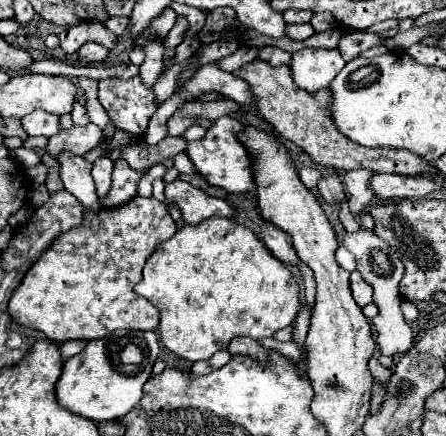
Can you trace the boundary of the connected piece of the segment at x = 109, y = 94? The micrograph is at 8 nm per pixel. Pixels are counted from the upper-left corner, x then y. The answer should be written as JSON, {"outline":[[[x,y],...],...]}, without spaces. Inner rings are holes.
{"outline":[[[140,75],[122,81],[122,79],[104,79],[98,83],[98,99],[102,103],[102,107],[108,111],[108,117],[116,123],[118,129],[132,133],[136,137],[142,137],[146,133],[148,121],[154,115],[158,103],[156,103],[156,95],[150,87],[146,87],[140,79]]]}

